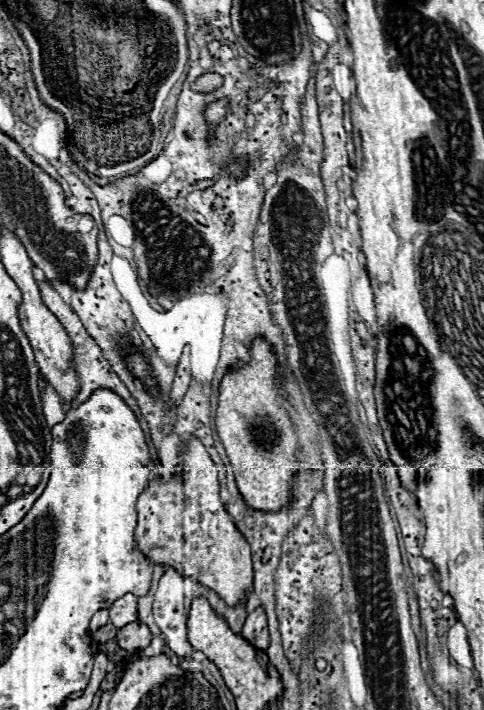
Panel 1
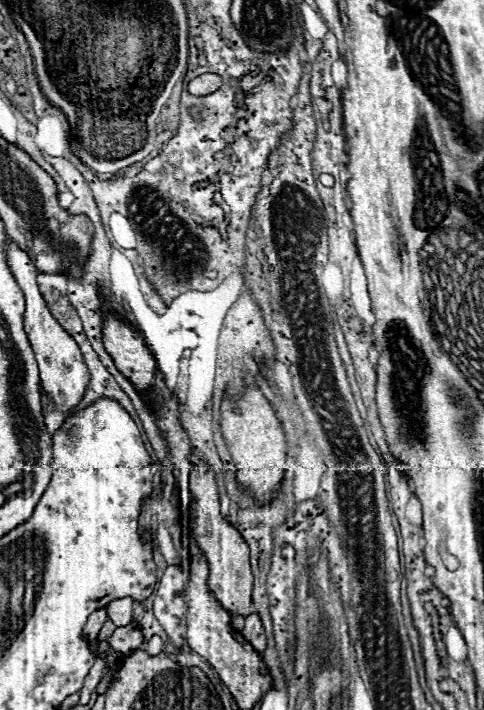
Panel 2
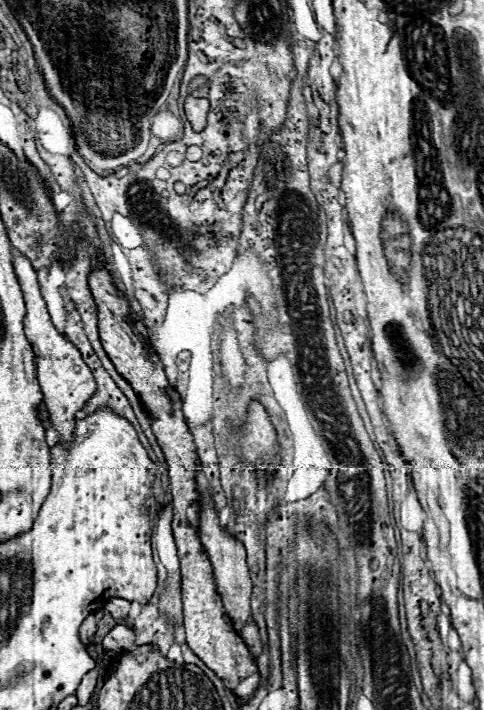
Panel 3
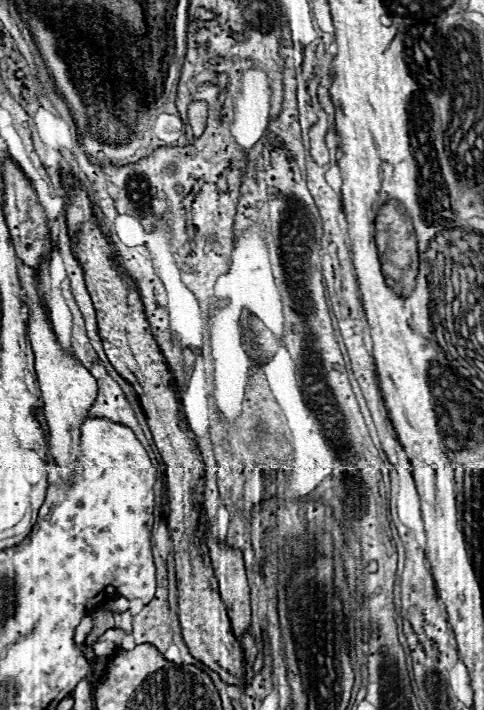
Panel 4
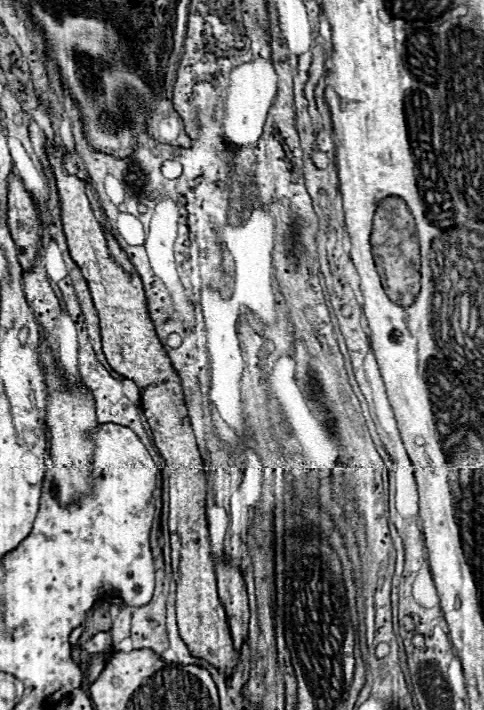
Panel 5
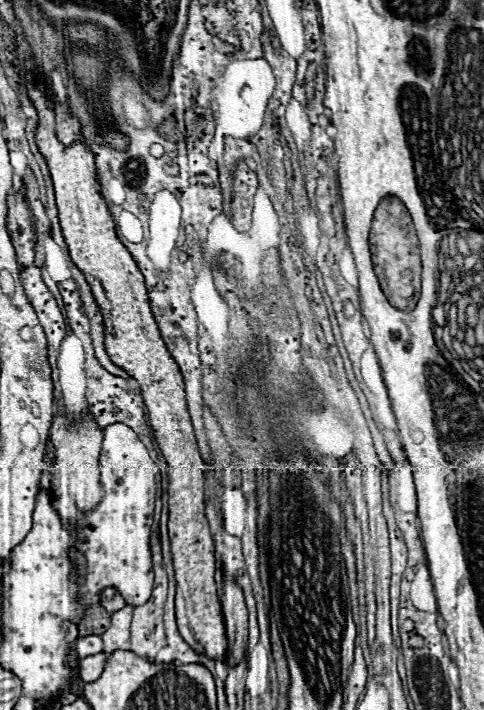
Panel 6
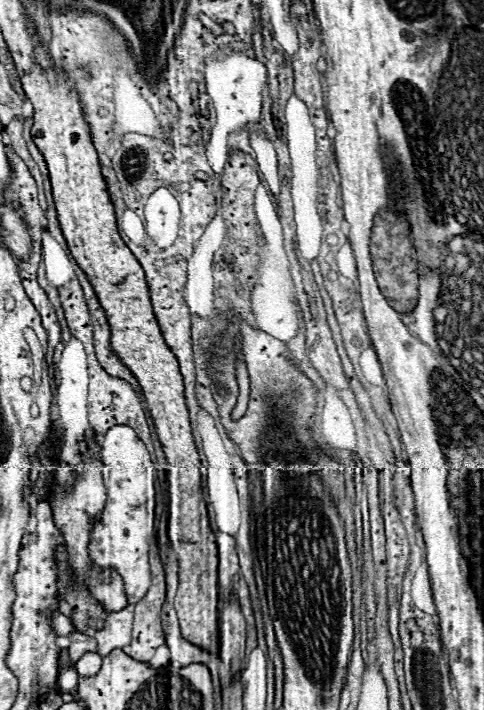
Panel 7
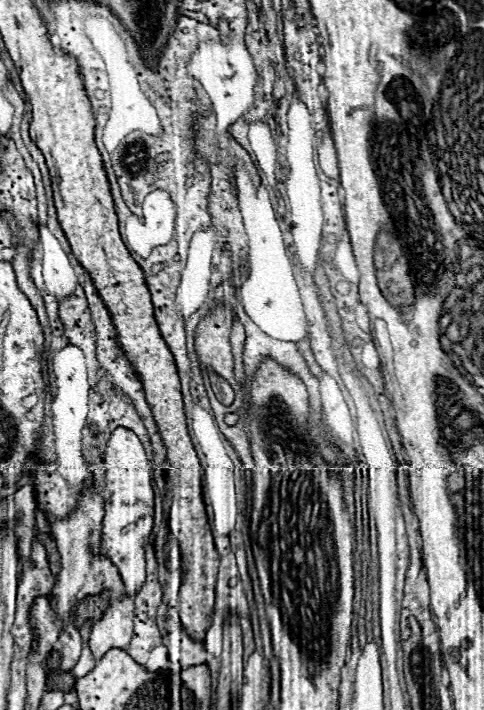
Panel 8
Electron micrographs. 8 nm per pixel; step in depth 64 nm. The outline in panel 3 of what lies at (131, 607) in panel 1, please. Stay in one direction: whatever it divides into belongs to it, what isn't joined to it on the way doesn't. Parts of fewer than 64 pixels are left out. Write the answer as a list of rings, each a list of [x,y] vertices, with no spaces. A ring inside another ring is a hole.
[[[112,598],[106,606],[104,606],[106,612],[110,612],[114,616],[114,620],[124,620],[128,616],[128,610],[130,610],[130,602],[124,600],[124,598]]]

